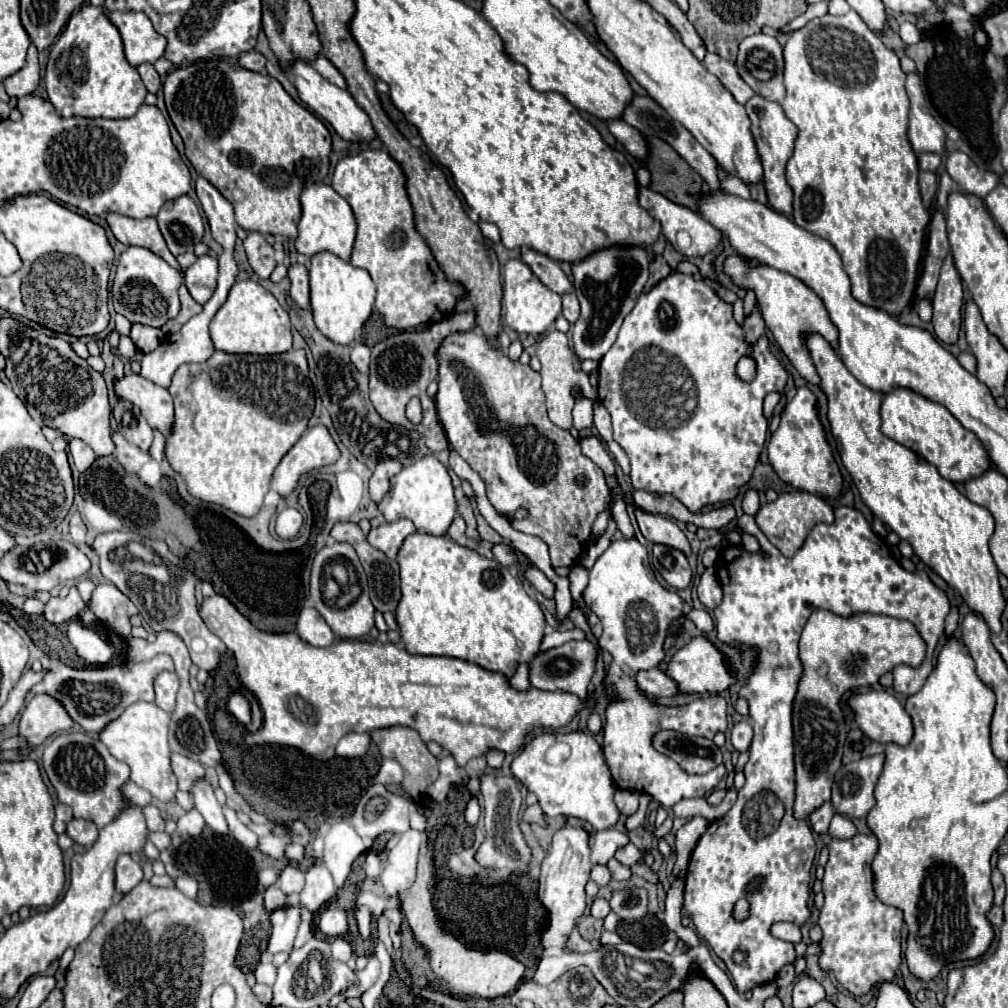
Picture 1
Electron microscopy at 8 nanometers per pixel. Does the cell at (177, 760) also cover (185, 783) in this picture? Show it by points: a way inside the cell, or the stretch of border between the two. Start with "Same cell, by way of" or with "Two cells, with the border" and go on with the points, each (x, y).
Same cell, by way of (181, 772)

